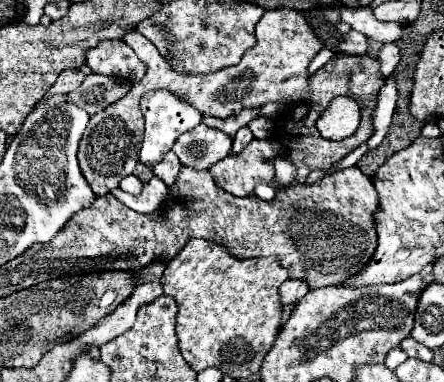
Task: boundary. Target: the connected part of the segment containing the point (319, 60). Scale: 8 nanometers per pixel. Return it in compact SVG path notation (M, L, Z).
M323 48L323 50L311 60L311 64L309 64L309 74L315 74L315 72L317 72L317 70L319 70L331 56L333 56L333 52L327 50L327 48Z

